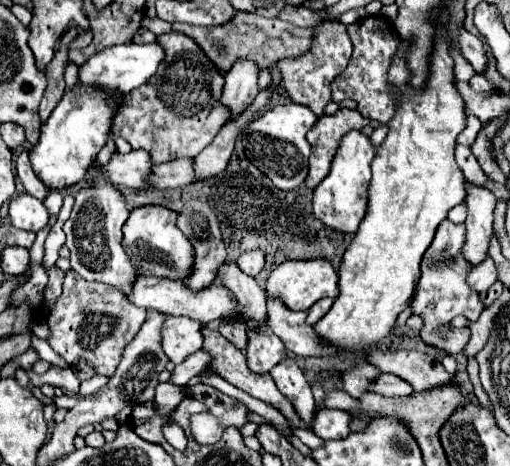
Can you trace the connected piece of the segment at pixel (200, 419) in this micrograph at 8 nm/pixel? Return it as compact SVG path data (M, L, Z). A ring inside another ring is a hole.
M196 383L188 387L188 395L206 405L206 411L194 415L190 421L192 437L200 445L214 445L220 441L224 429L242 429L248 423L248 407L214 387Z

